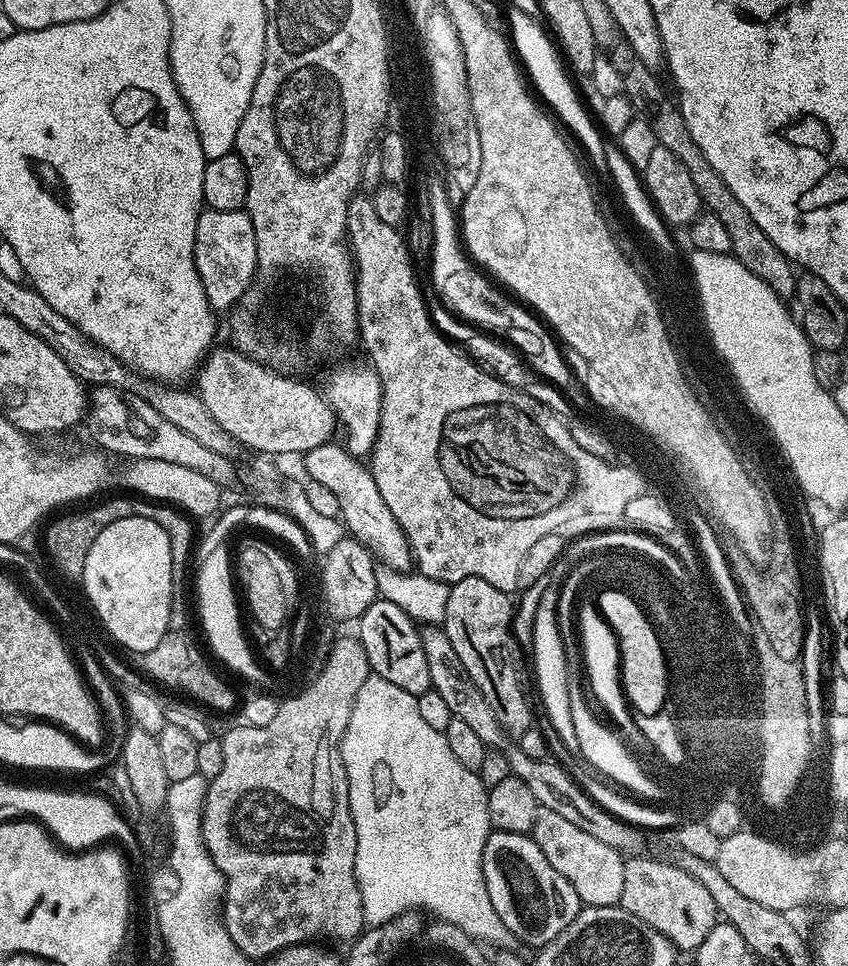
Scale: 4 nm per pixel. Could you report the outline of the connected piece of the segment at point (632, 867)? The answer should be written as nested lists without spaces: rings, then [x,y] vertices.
[[[648,855],[625,859],[619,907],[634,914],[634,918],[642,918],[646,926],[654,926],[680,950],[695,950],[718,922],[716,902],[701,880],[678,870],[667,859]]]

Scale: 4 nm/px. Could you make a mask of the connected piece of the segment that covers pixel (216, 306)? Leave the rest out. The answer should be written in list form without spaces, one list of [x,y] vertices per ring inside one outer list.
[[[205,207],[198,218],[194,260],[212,311],[223,314],[234,308],[253,287],[256,279],[254,222],[248,217],[247,211]]]

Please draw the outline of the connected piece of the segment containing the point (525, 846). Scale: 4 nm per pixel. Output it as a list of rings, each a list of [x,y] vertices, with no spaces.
[[[489,831],[482,854],[482,870],[486,878],[486,890],[490,890],[490,902],[494,902],[498,918],[506,922],[506,926],[516,935],[521,945],[533,944],[533,949],[536,950],[543,948],[545,944],[558,938],[558,934],[562,934],[566,926],[570,926],[570,922],[574,922],[576,915],[582,911],[578,894],[574,894],[574,886],[570,886],[570,882],[566,882],[566,878],[562,878],[562,874],[558,874],[558,870],[554,870],[550,862],[546,862],[546,854],[538,850],[531,835]]]

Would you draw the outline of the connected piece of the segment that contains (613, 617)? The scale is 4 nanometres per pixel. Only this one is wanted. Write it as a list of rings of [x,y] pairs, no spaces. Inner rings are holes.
[[[604,590],[600,592],[598,609],[619,641],[620,680],[626,686],[630,699],[636,700],[636,704],[640,704],[640,708],[644,708],[647,712],[655,712],[666,698],[668,685],[667,663],[660,657],[658,651],[655,625],[636,597],[628,595],[626,591]]]

